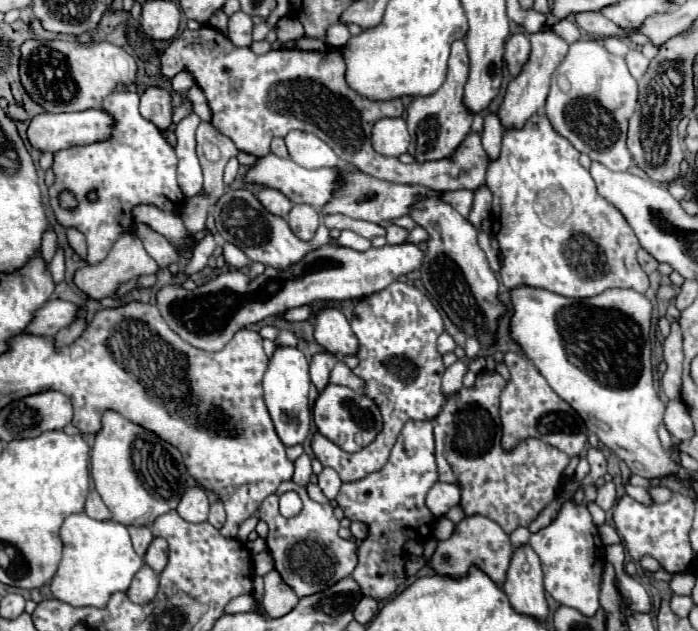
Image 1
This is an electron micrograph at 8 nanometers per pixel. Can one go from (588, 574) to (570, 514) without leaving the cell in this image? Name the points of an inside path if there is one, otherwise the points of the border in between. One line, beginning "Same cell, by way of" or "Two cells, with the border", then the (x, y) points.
Same cell, by way of (563, 530)

